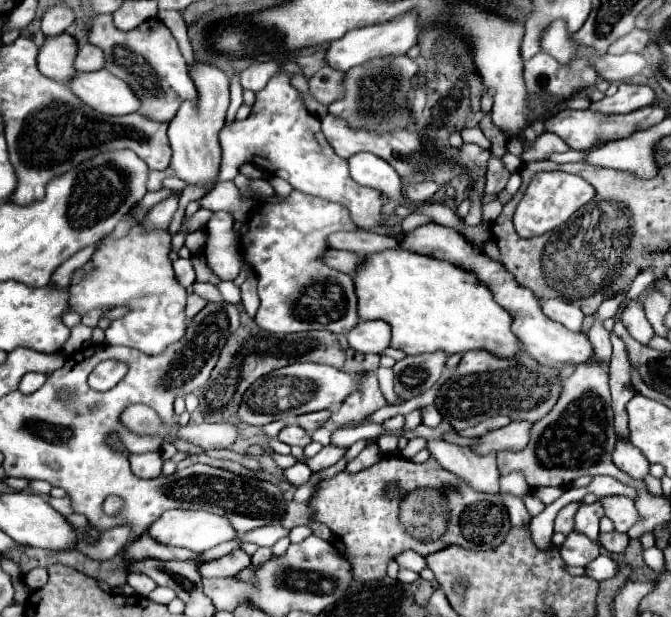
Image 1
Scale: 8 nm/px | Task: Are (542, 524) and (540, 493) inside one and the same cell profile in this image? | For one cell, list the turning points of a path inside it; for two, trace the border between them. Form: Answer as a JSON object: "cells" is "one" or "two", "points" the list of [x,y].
{"cells":"two","points":[[546,505],[552,504],[552,502],[555,502],[560,496],[563,496],[565,488]]}

